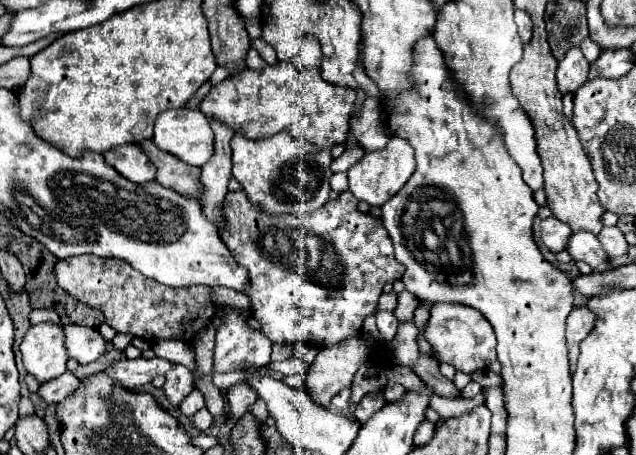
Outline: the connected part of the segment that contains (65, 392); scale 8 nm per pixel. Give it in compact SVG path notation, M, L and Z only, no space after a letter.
M64 372L62 376L58 376L58 378L54 378L54 380L46 382L46 384L40 384L38 394L40 394L48 404L52 404L52 402L58 404L60 400L76 394L76 390L80 390L80 386L82 386L82 378L74 376L72 372Z

